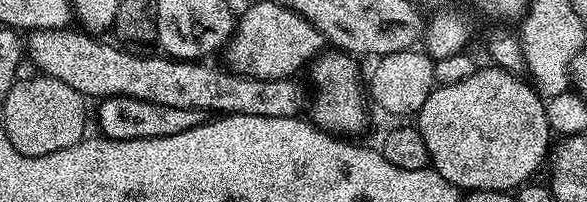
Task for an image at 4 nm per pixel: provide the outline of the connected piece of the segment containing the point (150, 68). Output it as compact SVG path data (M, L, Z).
M73 29L30 31L25 50L40 75L69 84L69 88L87 100L136 98L149 100L153 104L165 104L165 108L189 108L200 112L215 110L211 112L219 116L244 114L274 118L302 115L309 102L309 94L307 98L302 84L295 82L299 80L294 77L263 80L239 74L223 64L210 66L211 62L207 60L183 61L158 53L134 54L134 49L119 44L114 46L111 42L102 42L99 39L102 37Z

